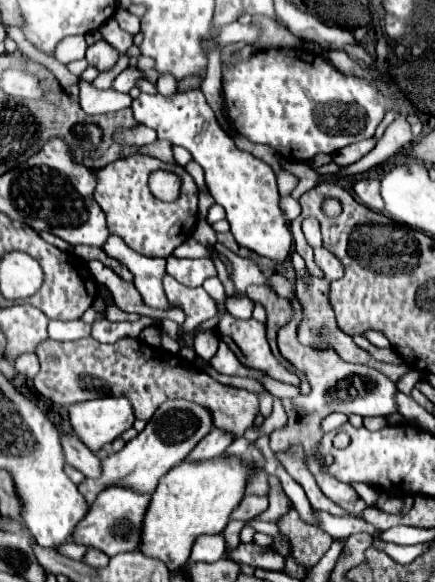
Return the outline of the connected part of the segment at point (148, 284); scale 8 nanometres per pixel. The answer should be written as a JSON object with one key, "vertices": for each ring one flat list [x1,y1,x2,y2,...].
{"vertices":[[114,234,108,236,104,242,104,252,116,260,120,260,128,270,134,274,134,286,142,294,144,302,152,308,160,310,170,310,178,308,168,302,164,288,162,288,162,278,166,274,166,260,164,258,148,258,126,246,126,242]]}

